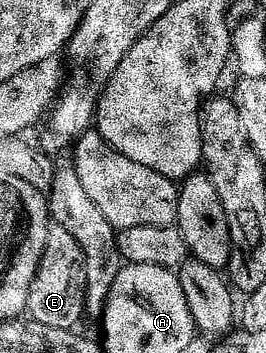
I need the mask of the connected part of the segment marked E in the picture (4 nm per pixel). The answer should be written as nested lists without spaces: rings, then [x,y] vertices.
[[[56,225],[50,229],[49,236],[43,239],[37,273],[27,297],[27,315],[41,325],[73,331],[85,312],[85,255],[68,228]]]

